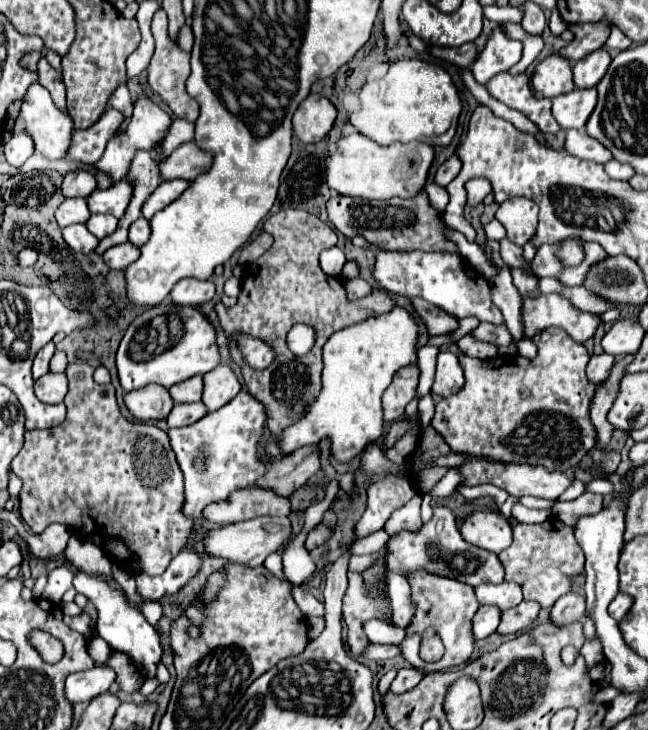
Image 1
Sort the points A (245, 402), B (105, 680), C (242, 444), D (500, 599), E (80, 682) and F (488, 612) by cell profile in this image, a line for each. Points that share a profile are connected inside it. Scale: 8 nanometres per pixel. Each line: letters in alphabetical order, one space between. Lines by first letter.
A C
B E
D
F

